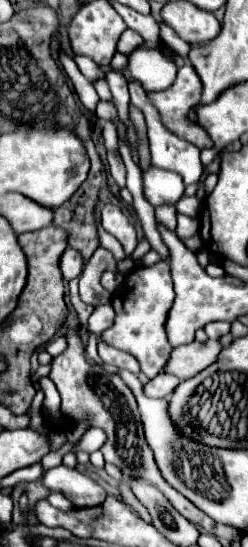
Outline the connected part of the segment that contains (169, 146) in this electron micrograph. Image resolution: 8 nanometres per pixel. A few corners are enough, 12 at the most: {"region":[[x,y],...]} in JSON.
{"region":[[138,80],[132,104],[146,116],[152,166],[180,174],[184,186],[204,174],[200,150],[162,126]]}

